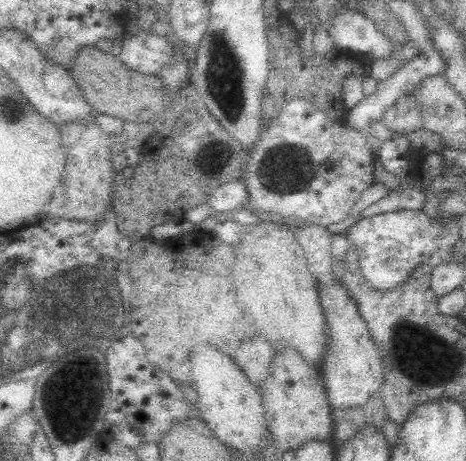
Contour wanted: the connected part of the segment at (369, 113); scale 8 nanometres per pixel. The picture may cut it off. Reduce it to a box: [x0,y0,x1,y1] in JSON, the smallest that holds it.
[346,47,446,130]

